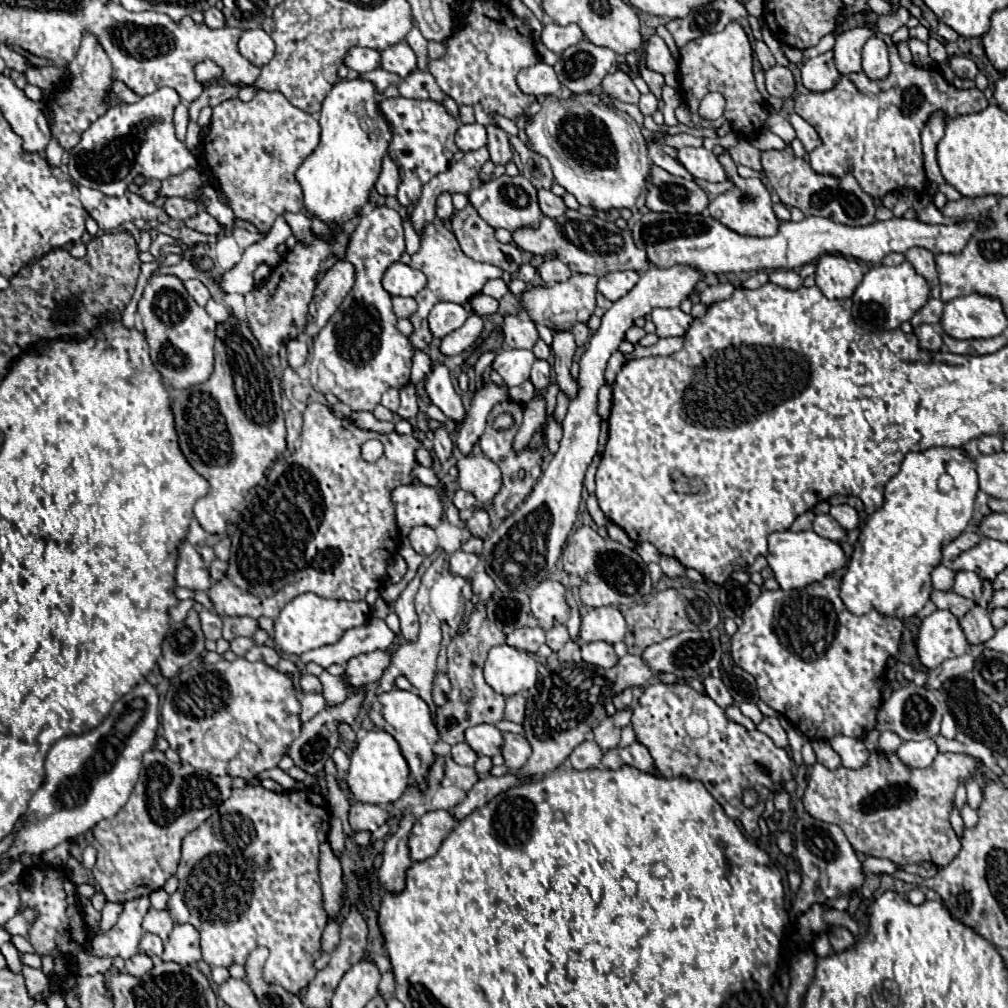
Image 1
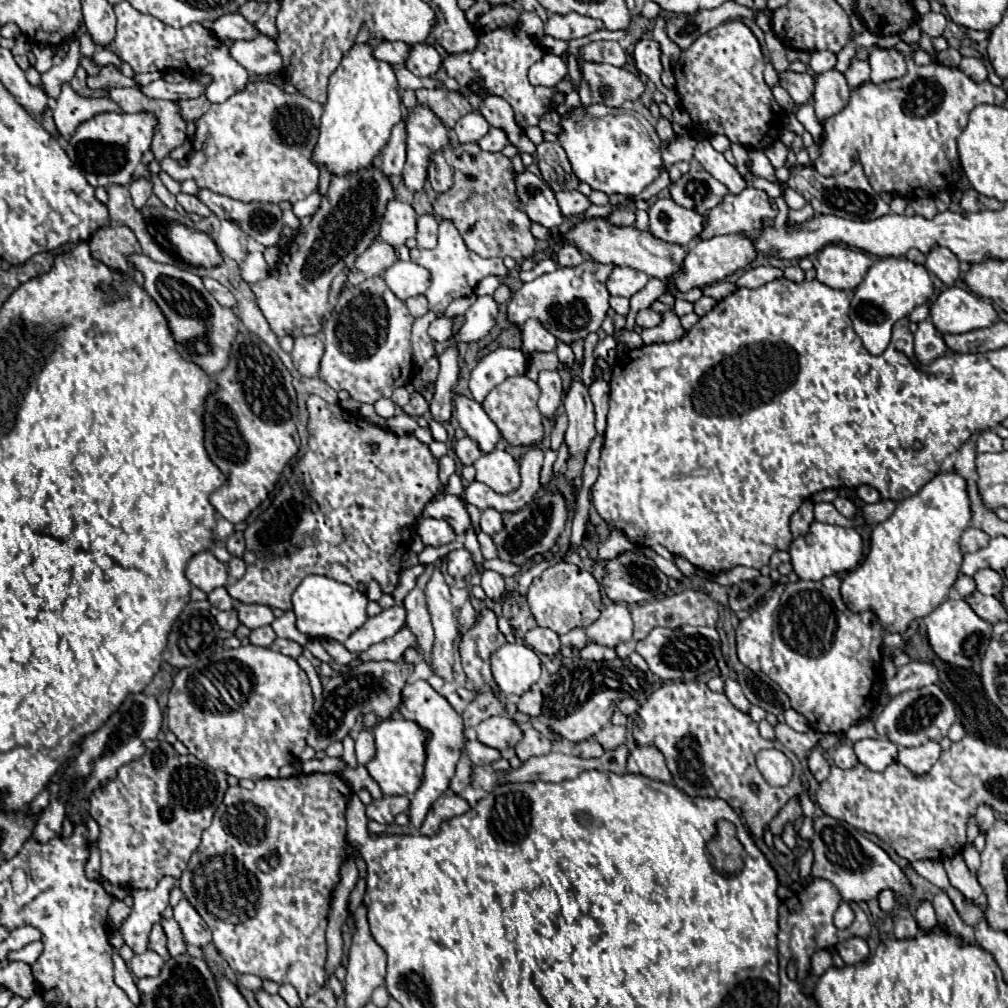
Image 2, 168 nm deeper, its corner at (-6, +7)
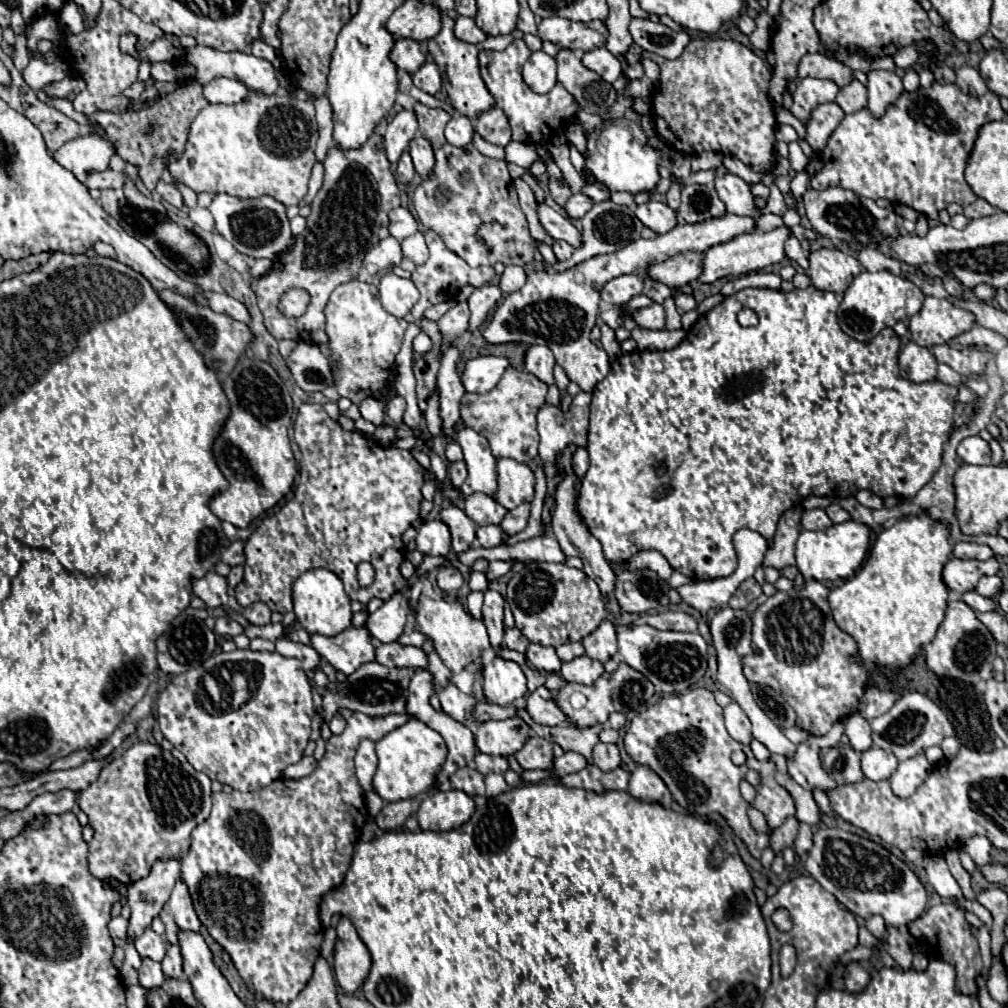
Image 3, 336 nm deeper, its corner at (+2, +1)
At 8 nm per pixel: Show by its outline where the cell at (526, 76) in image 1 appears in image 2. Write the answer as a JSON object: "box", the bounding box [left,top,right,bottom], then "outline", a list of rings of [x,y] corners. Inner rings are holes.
{"box":[528,52,568,86],"outline":[[[546,52],[542,56],[542,60],[538,60],[530,68],[528,78],[530,78],[532,86],[556,86],[566,74],[568,74],[566,62],[560,56],[552,54],[552,52]]]}

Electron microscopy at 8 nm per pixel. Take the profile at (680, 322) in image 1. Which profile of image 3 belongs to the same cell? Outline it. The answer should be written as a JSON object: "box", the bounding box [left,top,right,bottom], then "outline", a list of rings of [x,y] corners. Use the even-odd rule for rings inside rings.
{"box":[632,328,684,350],"outline":[[[634,328],[632,338],[636,340],[640,350],[670,350],[676,348],[684,340],[684,330],[646,330]]]}

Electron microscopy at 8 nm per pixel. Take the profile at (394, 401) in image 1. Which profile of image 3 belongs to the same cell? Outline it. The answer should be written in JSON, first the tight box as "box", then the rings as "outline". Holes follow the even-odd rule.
{"box":[386,396,406,426],"outline":[[[392,396],[392,398],[388,398],[388,402],[386,402],[386,414],[388,414],[388,418],[390,418],[396,426],[402,426],[404,408],[406,408],[406,402],[404,402],[402,396]]]}

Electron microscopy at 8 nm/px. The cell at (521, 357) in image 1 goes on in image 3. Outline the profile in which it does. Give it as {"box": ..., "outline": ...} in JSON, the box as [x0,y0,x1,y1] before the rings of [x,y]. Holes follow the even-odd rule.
{"box":[462,356,510,394],"outline":[[[480,356],[468,360],[462,374],[462,384],[466,392],[476,392],[476,394],[490,392],[498,384],[508,366],[510,366],[508,358],[502,356]]]}

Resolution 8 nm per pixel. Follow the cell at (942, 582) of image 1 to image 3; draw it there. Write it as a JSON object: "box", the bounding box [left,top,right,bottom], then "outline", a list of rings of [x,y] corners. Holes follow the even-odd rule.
{"box":[960,590,996,612],"outline":[[[968,590],[968,592],[964,592],[960,600],[966,602],[974,612],[988,612],[988,610],[994,610],[994,608],[996,608],[996,604],[994,604],[990,598],[980,596],[976,590]]]}

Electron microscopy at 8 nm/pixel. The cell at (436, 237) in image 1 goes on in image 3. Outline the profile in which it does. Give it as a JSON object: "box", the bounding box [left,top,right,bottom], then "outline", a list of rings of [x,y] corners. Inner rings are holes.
{"box":[412,230,496,318],"outline":[[[428,230],[426,234],[426,244],[428,244],[428,250],[430,250],[430,258],[422,264],[422,266],[416,266],[416,270],[412,272],[412,282],[416,284],[418,292],[420,292],[420,300],[416,302],[416,306],[412,308],[412,316],[414,318],[420,318],[430,306],[434,304],[440,304],[440,302],[450,302],[450,300],[456,300],[458,292],[462,286],[470,284],[474,288],[480,288],[480,286],[486,286],[490,284],[494,278],[496,278],[496,272],[492,266],[478,266],[478,268],[472,268],[468,266],[458,254],[454,254],[452,250],[446,248],[444,240],[434,232],[434,230]]]}

